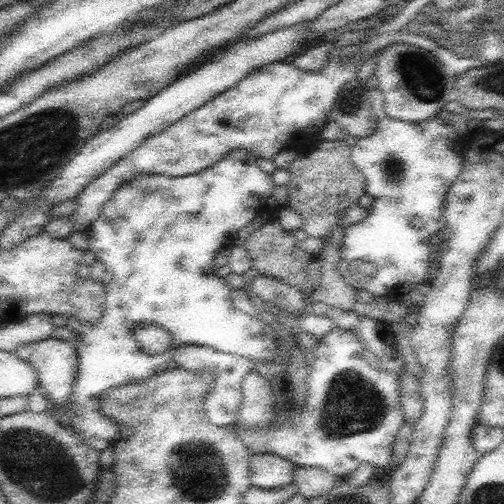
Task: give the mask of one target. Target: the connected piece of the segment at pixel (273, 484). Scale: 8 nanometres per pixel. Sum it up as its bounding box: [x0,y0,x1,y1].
[251,452,297,488]

